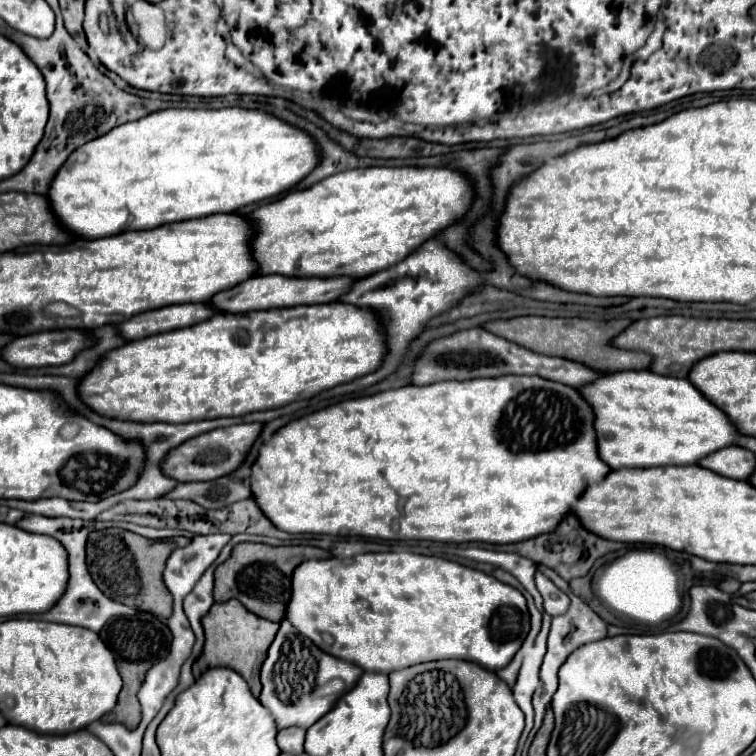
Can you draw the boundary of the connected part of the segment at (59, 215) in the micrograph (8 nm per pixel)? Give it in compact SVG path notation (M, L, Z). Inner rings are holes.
M227 107L227 109L165 109L165 111L157 111L157 113L149 113L143 119L119 125L115 129L111 129L109 133L87 141L85 145L81 145L79 149L75 149L69 159L59 167L55 179L49 185L47 191L47 199L51 203L51 211L57 219L57 223L63 223L63 227L67 227L67 231L71 231L71 235L75 237L83 237L83 239L97 239L97 237L107 237L107 235L115 235L115 233L123 233L123 231L133 231L133 229L153 229L157 225L165 225L165 223L173 223L173 221L185 221L185 219L195 219L195 217L207 217L213 213L233 213L249 203L255 201L263 201L269 199L273 195L279 195L283 191L287 191L289 187L293 187L295 183L299 183L305 175L309 175L313 171L313 167L317 165L319 157L317 157L317 147L313 143L313 139L309 135L305 135L303 131L289 127L287 123L263 113L263 111L247 111L247 109L239 109L239 107Z

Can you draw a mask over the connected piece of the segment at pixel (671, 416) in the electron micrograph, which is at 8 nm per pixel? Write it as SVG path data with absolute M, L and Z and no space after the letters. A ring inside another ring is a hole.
M619 371L601 375L591 383L577 387L583 399L591 405L597 437L597 453L603 463L611 469L623 467L659 467L659 465L693 465L705 455L729 447L739 437L737 429L731 425L727 415L719 411L713 403L703 399L703 395L687 381L677 377L663 377L651 371Z

